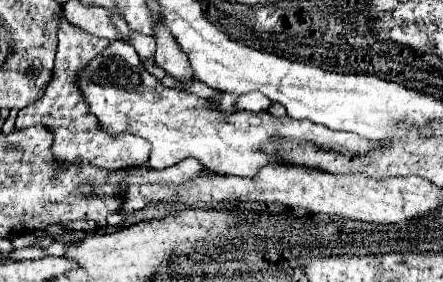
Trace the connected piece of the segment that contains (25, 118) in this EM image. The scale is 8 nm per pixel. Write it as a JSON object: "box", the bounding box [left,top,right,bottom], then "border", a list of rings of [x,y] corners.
{"box":[16,19,150,171],"border":[[[62,19],[60,31],[58,31],[58,53],[56,53],[52,81],[48,83],[44,95],[38,101],[34,101],[30,107],[26,107],[18,113],[16,129],[44,125],[54,137],[54,143],[52,143],[54,157],[62,163],[92,165],[92,167],[100,167],[106,171],[144,167],[150,157],[150,143],[132,133],[120,133],[120,135],[106,133],[100,127],[96,115],[92,115],[88,111],[88,105],[86,105],[84,95],[78,85],[80,69],[84,69],[92,59],[102,55],[108,45],[110,45],[108,39],[84,33],[84,31],[72,27],[66,19]]]}

